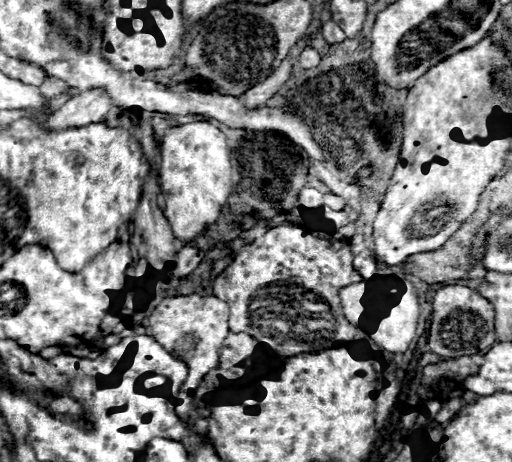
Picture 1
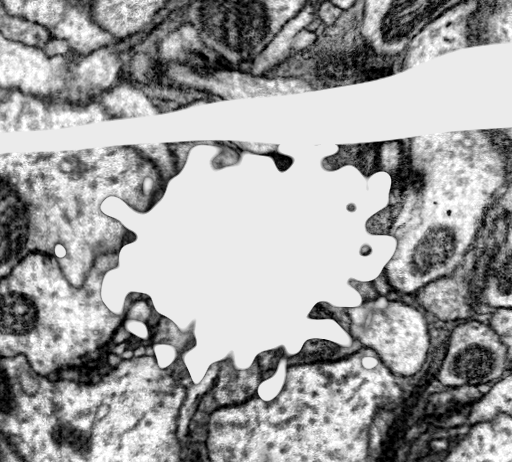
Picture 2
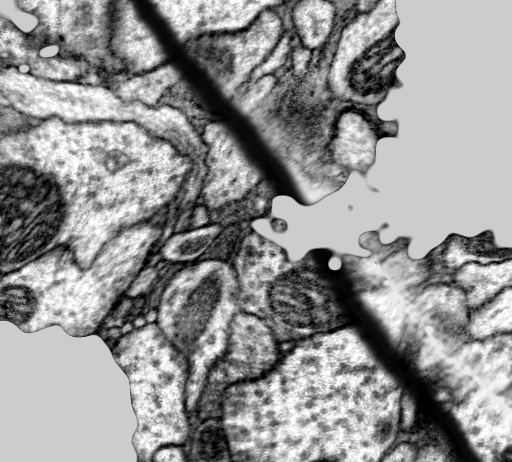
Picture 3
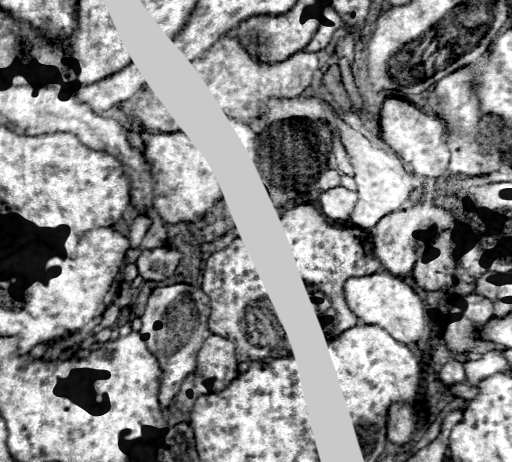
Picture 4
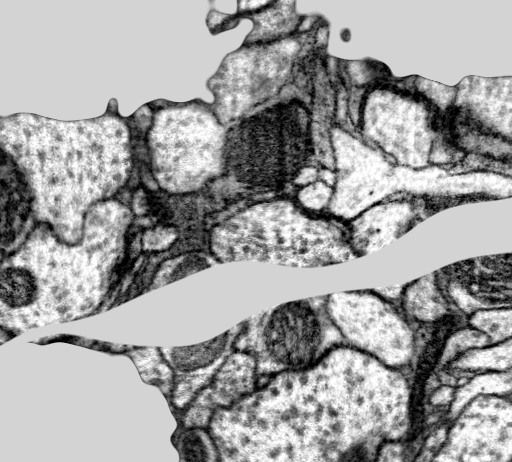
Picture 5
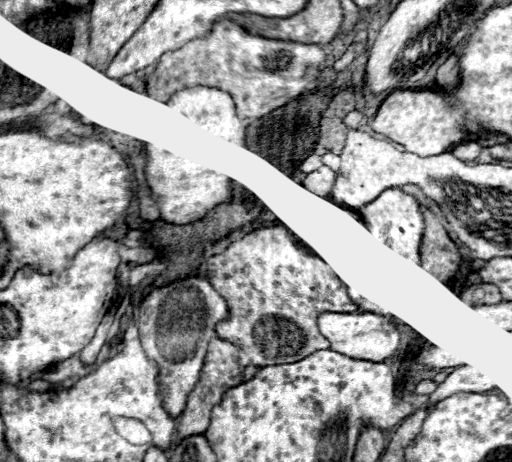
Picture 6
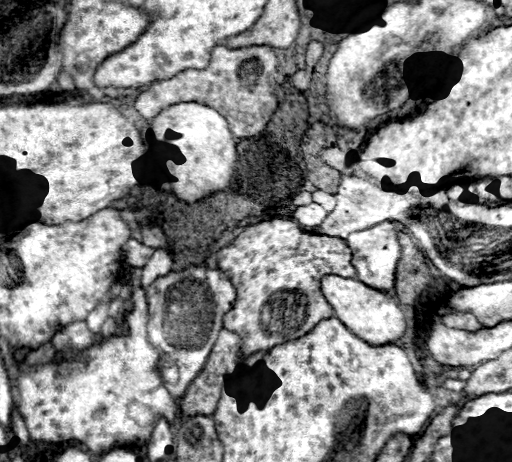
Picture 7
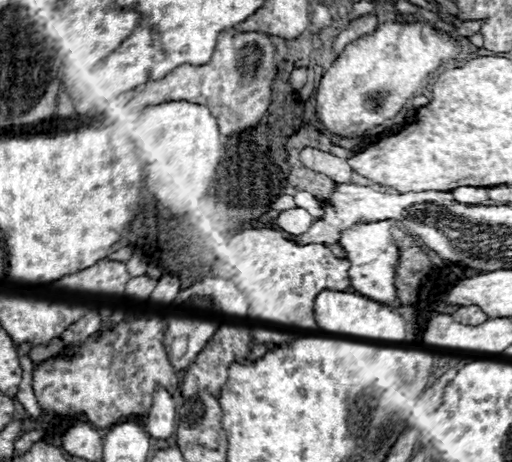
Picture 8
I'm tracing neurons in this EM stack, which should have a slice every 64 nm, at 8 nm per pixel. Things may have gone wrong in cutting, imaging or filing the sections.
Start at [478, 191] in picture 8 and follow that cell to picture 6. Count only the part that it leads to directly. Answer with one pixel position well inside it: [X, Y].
[465, 151]

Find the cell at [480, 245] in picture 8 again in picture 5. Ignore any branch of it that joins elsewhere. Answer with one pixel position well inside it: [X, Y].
[508, 273]

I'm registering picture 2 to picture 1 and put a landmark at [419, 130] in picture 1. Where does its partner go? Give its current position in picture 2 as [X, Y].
[424, 152]

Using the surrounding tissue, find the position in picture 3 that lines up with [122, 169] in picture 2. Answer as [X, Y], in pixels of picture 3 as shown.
[160, 161]

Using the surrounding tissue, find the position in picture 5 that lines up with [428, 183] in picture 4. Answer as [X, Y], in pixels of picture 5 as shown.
[407, 174]

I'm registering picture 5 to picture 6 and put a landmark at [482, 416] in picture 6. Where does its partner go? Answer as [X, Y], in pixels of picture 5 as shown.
[510, 425]

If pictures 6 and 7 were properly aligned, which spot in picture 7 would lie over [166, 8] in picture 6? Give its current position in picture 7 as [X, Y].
[160, 37]

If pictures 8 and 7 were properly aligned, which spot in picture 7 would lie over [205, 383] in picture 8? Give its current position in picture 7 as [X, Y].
[201, 402]

